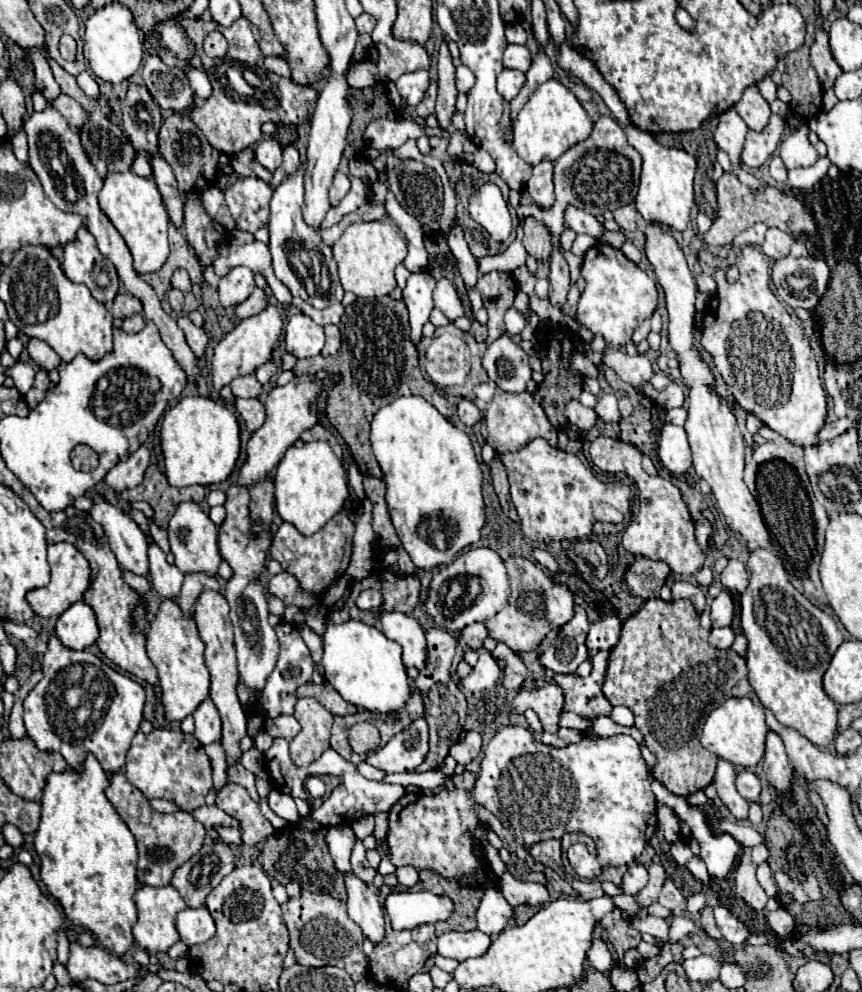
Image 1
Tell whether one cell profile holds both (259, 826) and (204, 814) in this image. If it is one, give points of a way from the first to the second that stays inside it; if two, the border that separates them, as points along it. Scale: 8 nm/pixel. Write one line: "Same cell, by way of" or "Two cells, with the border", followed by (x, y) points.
Two cells, with the border (215, 805), (217, 805), (221, 810), (223, 810), (225, 814), (229, 814), (231, 818), (234, 818), (239, 823), (240, 829)

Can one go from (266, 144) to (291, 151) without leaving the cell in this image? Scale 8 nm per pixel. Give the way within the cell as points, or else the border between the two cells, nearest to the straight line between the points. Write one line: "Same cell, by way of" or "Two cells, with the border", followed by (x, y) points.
Two cells, with the border (273, 173), (275, 173), (275, 170), (280, 166), (280, 163), (282, 163), (283, 145)

